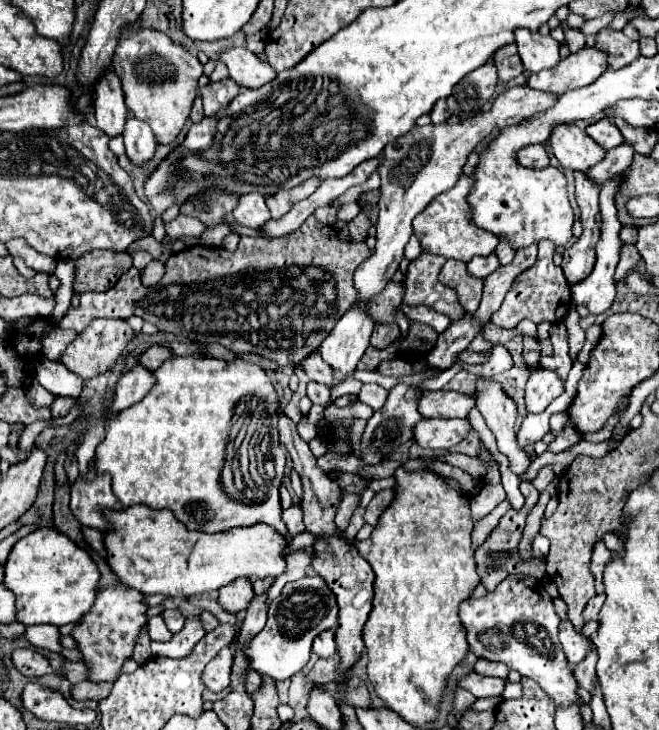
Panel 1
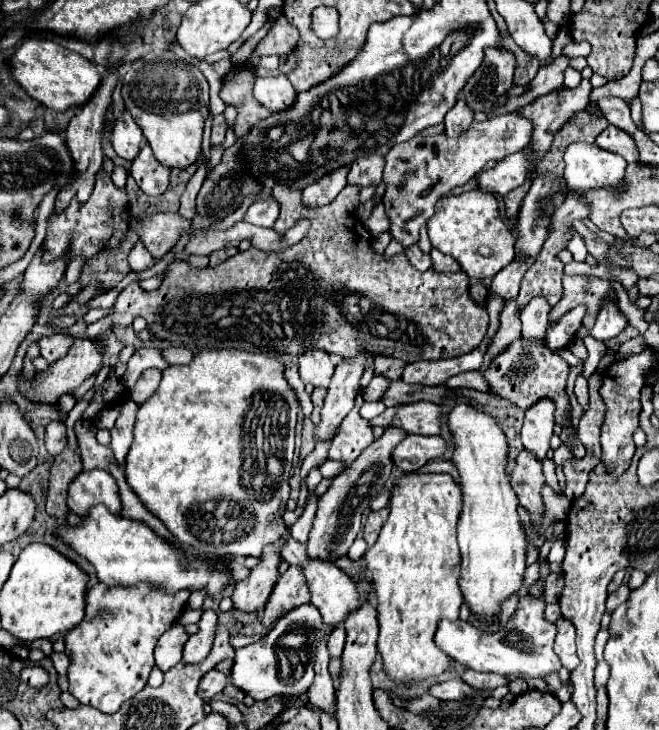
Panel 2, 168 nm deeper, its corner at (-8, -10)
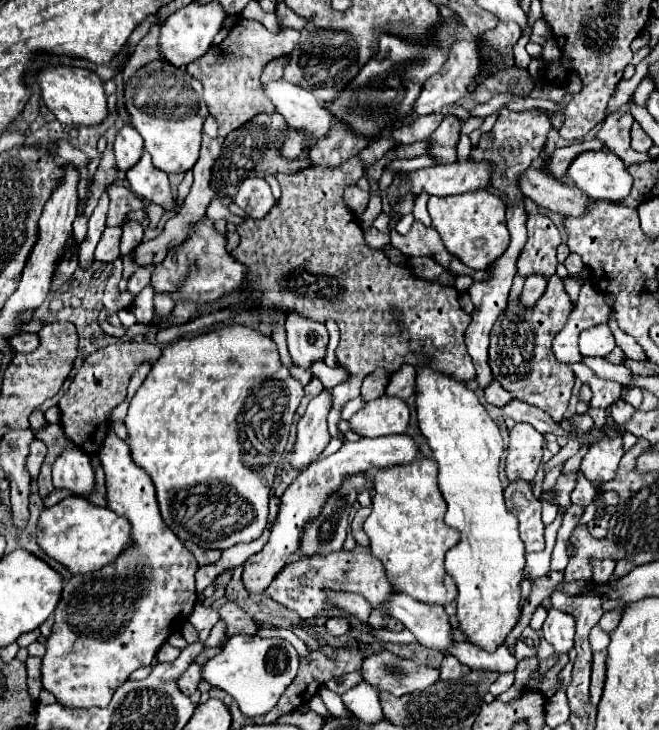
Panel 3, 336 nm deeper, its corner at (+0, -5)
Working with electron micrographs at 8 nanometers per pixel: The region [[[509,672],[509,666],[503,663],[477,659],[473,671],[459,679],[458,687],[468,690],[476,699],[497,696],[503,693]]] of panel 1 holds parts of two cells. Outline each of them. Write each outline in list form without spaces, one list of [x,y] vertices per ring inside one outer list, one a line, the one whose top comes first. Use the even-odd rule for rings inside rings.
[[[477,659],[473,665],[473,671],[481,676],[490,676],[494,678],[507,678],[510,672],[509,666],[499,662],[491,662],[490,660]]]
[[[471,671],[459,679],[458,687],[468,690],[477,699],[502,694],[507,682],[507,679],[504,678],[481,676]]]

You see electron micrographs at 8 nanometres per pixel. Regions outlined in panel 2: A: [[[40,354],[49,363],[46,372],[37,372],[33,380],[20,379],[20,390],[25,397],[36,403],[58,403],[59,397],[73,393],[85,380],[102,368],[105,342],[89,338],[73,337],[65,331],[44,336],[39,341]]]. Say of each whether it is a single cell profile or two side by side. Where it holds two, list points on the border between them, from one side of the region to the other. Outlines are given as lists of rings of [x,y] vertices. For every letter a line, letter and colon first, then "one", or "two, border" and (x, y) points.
A: two, border (74, 337), (65, 355), (49, 364)

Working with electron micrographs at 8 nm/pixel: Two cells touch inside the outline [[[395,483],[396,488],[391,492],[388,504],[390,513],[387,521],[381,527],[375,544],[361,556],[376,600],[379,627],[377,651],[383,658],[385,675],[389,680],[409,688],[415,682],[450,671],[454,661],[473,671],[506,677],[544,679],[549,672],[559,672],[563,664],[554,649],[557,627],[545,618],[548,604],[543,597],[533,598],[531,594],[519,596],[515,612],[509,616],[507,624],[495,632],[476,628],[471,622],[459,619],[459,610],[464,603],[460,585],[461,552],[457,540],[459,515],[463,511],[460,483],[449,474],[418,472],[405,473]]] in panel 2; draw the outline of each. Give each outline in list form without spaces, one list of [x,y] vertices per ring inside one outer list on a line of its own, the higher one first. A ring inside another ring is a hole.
[[[405,473],[395,483],[387,521],[375,544],[361,556],[361,561],[372,581],[379,627],[377,651],[383,658],[385,675],[395,684],[405,684],[409,688],[415,682],[450,671],[454,665],[452,658],[435,644],[434,635],[441,620],[460,620],[459,610],[464,603],[460,585],[461,552],[457,540],[463,496],[460,483],[444,473]]]
[[[531,594],[519,596],[515,612],[509,616],[507,624],[495,632],[476,628],[467,620],[441,620],[435,631],[434,642],[453,661],[473,671],[544,679],[549,672],[557,673],[563,667],[554,649],[557,627],[545,618],[547,605],[543,597],[533,598]]]

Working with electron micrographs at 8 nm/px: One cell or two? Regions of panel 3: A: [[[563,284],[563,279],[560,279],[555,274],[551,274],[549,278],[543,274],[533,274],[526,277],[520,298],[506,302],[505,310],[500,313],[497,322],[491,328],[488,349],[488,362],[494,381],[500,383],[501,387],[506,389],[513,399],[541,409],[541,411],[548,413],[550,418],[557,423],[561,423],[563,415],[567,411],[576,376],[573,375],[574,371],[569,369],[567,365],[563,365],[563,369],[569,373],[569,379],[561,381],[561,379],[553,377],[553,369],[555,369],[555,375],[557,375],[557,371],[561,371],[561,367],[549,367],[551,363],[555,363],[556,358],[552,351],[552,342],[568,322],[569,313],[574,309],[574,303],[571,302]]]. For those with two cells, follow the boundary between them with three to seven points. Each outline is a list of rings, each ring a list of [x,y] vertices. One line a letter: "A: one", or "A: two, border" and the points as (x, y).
A: two, border (548, 278), (545, 290), (532, 304), (524, 305), (519, 298)

